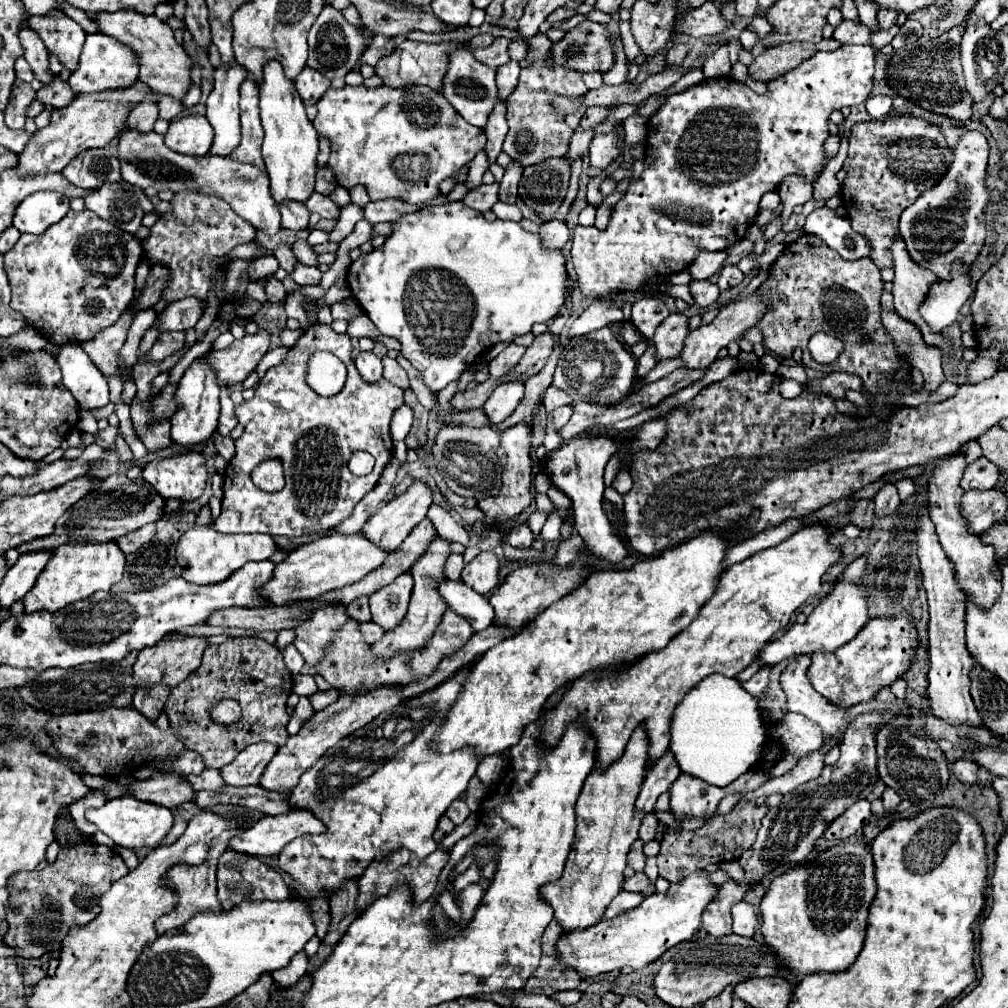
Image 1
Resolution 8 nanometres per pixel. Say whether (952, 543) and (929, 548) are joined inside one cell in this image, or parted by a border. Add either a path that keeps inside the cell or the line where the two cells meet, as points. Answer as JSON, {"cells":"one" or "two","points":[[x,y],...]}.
{"cells":"two","points":[[928,510],[929,517],[934,523],[940,546],[944,549],[946,556],[952,561],[955,570],[955,581],[958,583]]}

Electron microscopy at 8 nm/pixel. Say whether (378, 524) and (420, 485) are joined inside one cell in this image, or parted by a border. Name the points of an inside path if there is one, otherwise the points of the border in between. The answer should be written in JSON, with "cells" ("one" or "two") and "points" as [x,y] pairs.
{"cells":"one","points":[[401,509]]}

